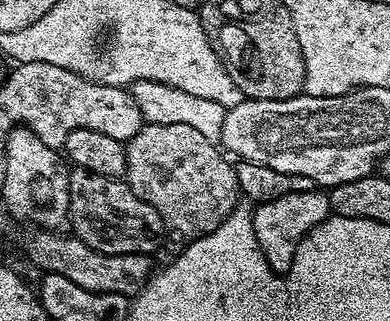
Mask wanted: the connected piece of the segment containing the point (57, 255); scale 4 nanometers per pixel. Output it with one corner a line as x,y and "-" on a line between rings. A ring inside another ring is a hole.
37,228
32,233
25,242
25,254
38,266
38,271
67,276
67,280
73,281
79,288
133,296
151,277
151,258
148,254
104,254
95,252
95,248
83,244
83,240
69,232

